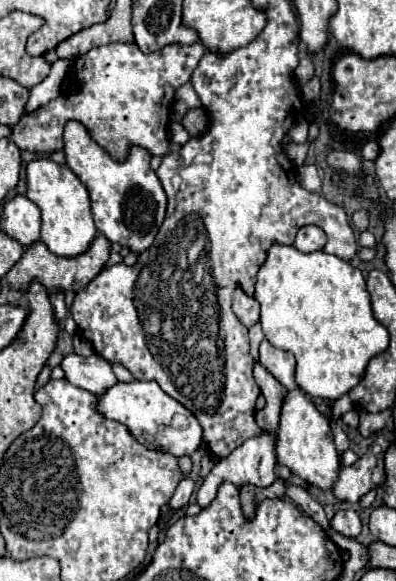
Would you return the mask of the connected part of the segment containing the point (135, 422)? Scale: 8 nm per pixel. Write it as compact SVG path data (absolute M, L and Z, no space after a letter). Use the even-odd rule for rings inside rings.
M117 381L113 387L109 387L103 395L97 397L97 411L105 419L113 419L127 425L131 435L149 449L159 449L163 453L183 457L193 455L201 445L201 425L197 423L197 419L181 403L171 399L155 381L131 381L131 383ZM177 413L189 419L189 425L185 429L177 429L171 425L173 415Z

